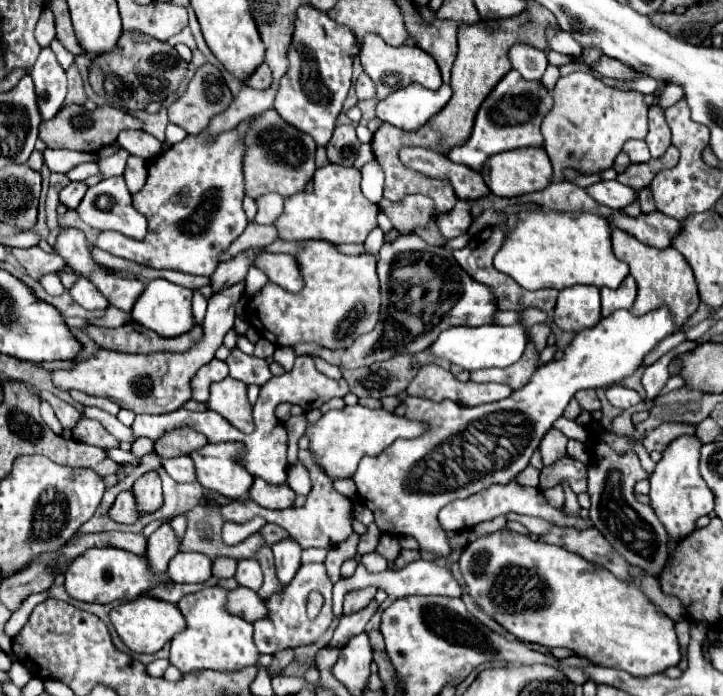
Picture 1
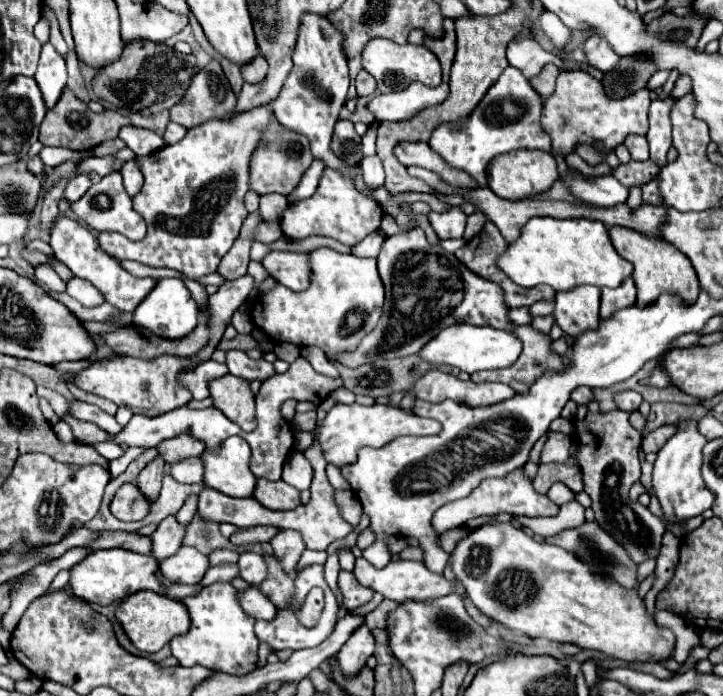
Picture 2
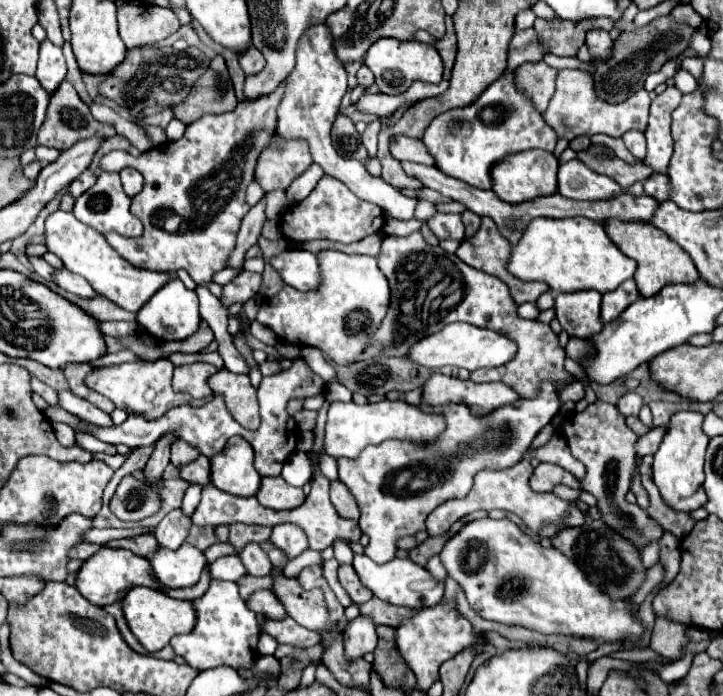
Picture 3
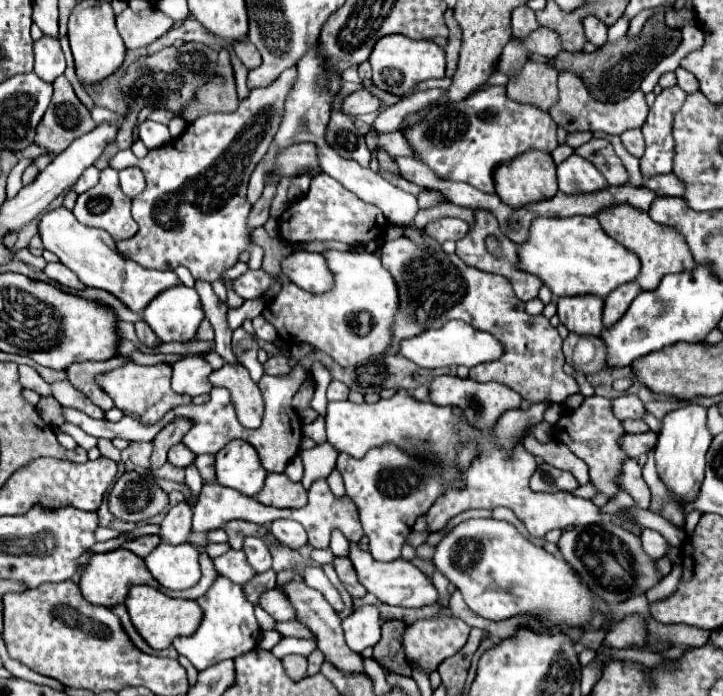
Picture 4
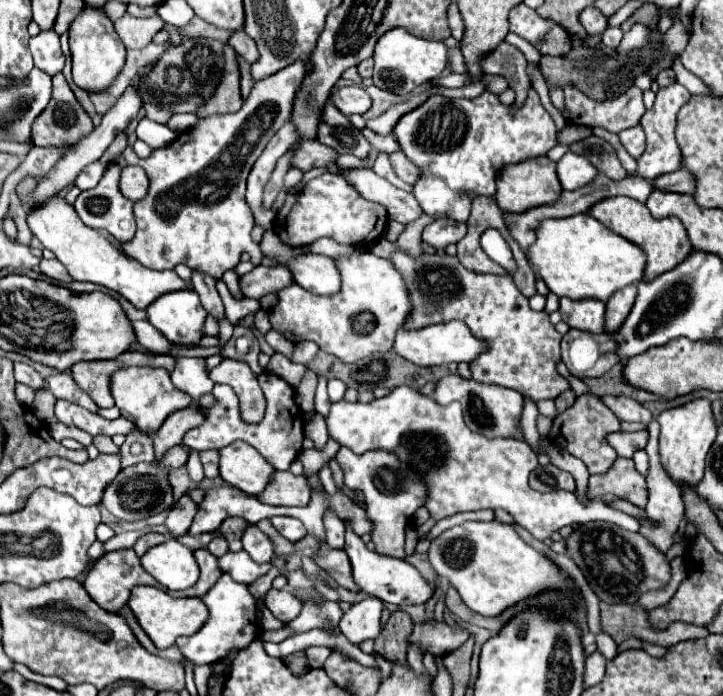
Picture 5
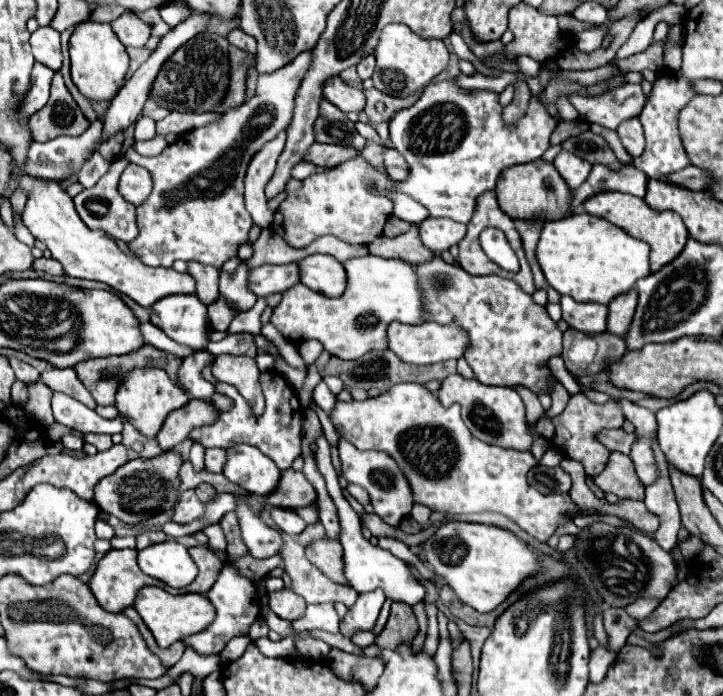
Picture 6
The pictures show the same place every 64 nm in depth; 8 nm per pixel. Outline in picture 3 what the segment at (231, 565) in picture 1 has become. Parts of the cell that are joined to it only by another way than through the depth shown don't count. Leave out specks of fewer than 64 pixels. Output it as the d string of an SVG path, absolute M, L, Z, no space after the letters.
M217 543L210 546L205 552L205 557L208 563L214 562L216 558L220 558L220 556L226 556L226 554L232 554L234 552L234 548L230 546L229 543Z

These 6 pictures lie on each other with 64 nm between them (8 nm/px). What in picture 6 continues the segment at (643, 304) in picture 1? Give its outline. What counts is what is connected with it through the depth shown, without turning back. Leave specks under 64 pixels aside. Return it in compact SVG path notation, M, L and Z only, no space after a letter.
M600 192L596 196L590 196L584 204L582 204L584 212L600 216L620 228L624 228L626 232L630 232L634 238L640 238L644 242L650 244L650 268L652 272L656 272L656 268L662 268L664 264L668 264L670 260L674 260L680 250L684 248L686 240L688 240L688 230L684 228L684 222L680 220L680 216L676 216L676 212L656 212L650 210L646 206L646 202L642 198L636 196L628 196L622 192Z

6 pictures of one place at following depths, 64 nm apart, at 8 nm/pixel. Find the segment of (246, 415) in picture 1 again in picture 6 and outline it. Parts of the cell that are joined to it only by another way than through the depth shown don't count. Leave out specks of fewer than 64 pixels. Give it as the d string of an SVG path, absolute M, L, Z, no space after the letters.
M220 354L212 364L212 374L218 382L228 382L238 388L238 392L250 402L256 414L264 412L264 396L258 382L260 370L256 360L250 356Z

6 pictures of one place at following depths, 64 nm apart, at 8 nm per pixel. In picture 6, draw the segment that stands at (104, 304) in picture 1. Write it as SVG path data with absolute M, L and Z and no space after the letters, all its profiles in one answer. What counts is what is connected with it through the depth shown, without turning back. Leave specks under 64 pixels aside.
M38 258L32 262L32 270L42 270L42 272L48 272L52 276L58 276L58 274L64 274L62 266L54 260L54 258Z

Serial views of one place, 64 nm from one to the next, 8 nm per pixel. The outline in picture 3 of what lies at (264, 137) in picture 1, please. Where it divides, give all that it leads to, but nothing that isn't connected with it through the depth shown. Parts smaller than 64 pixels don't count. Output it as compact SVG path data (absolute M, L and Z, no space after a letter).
M274 136L270 146L260 154L256 164L256 180L264 192L288 188L312 164L312 154L304 140L282 140Z

